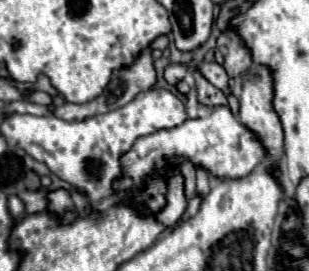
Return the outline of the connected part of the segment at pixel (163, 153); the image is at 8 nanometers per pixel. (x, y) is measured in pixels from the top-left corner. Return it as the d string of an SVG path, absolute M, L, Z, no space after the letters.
M217 106L211 110L211 114L203 116L203 118L195 118L195 120L185 120L181 126L177 128L171 128L171 130L159 130L157 134L149 134L145 138L139 138L133 148L121 158L121 164L123 164L123 176L119 180L113 182L113 188L121 198L125 198L129 192L131 192L131 184L133 186L139 186L139 184L145 184L145 188L135 196L135 202L141 210L145 212L157 212L163 208L165 204L165 192L167 192L167 186L165 182L153 172L153 170L165 170L167 164L177 164L179 160L183 158L191 158L193 164L197 166L203 166L207 168L213 176L217 178L243 178L245 174L249 174L259 162L263 162L267 158L267 150L263 146L263 142L257 138L257 134L253 134L233 112L229 106Z

